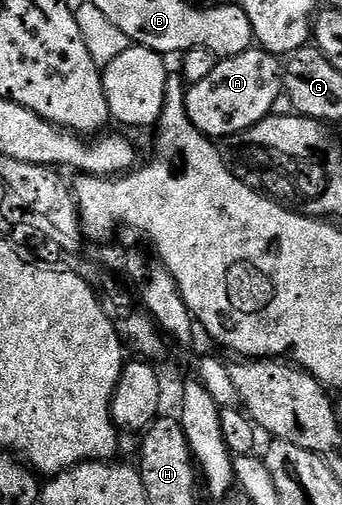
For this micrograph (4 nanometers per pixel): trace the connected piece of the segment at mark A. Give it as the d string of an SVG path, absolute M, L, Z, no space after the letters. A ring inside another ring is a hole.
M251 49L236 57L219 59L209 77L204 77L204 81L199 83L189 84L186 108L192 125L196 125L196 129L200 129L207 139L215 141L223 141L229 135L241 136L277 108L274 106L278 98L281 100L284 95L283 74L284 67L279 56L261 49Z

